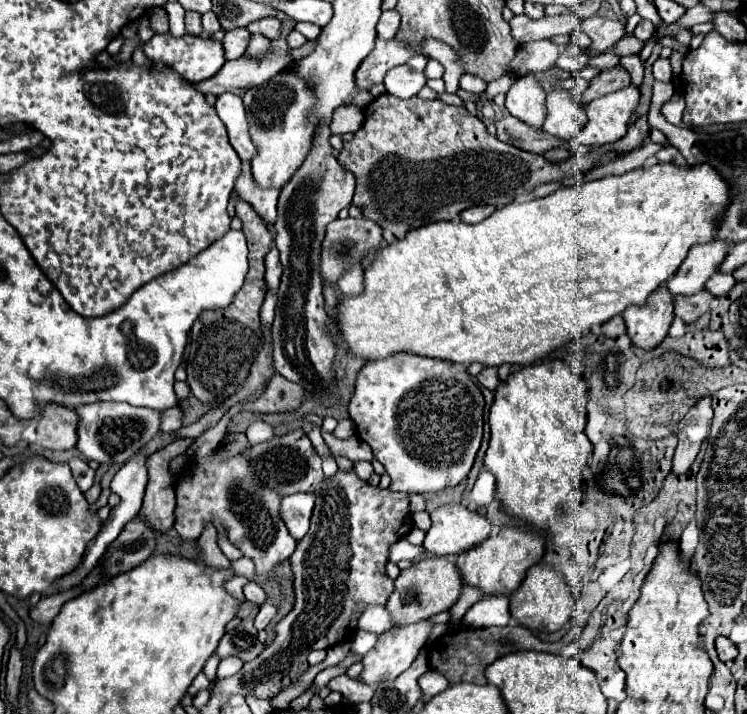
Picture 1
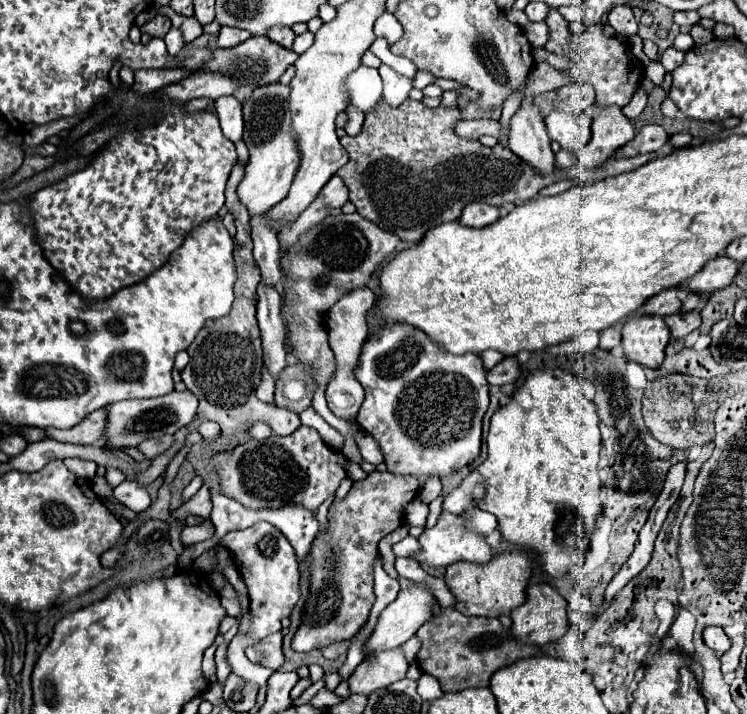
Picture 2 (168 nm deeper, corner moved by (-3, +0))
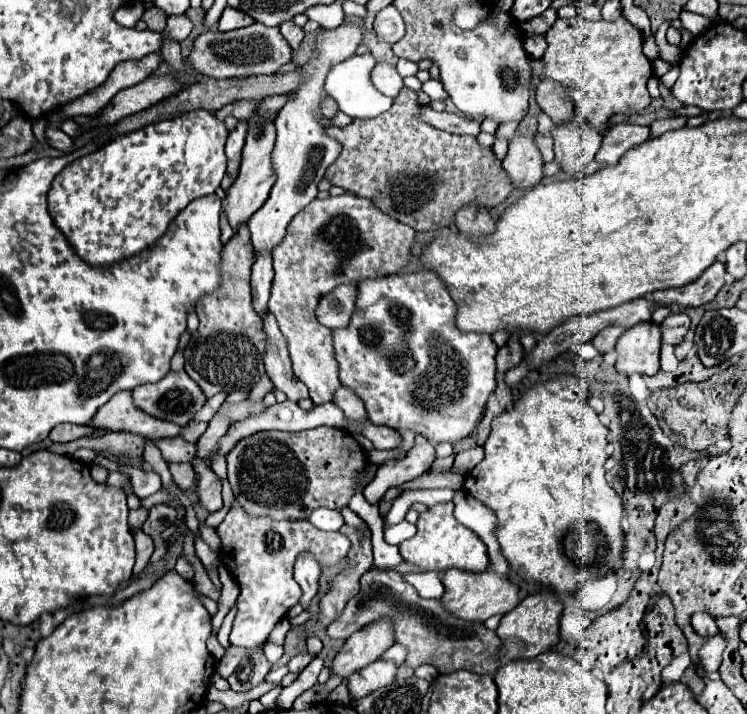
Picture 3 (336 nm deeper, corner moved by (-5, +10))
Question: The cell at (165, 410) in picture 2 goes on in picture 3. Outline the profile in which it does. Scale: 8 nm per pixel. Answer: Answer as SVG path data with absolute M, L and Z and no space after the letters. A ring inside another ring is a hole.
M185 370L169 372L153 384L141 384L133 390L133 402L147 414L185 426L205 404L205 394Z

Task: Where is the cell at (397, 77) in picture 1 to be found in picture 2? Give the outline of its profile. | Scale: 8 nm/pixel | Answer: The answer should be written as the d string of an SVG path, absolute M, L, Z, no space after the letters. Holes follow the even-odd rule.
M387 64L379 66L379 74L383 78L383 86L385 86L383 98L387 100L387 104L391 104L391 106L403 104L409 98L409 92L413 90L413 78L401 76Z

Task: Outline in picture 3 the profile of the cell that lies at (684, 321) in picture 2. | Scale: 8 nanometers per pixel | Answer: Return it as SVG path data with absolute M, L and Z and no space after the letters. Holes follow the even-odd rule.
M671 314L667 316L659 326L661 326L661 344L671 344L677 346L683 342L687 330L689 330L689 316L687 314Z

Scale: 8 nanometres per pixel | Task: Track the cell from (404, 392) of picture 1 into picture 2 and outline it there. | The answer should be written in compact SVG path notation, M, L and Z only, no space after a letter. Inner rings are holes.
M407 324L383 326L363 344L355 376L365 388L365 400L355 420L377 440L389 472L397 476L415 476L425 482L431 476L445 478L469 466L479 456L481 420L489 406L489 384L479 356L451 356L427 340L427 334Z

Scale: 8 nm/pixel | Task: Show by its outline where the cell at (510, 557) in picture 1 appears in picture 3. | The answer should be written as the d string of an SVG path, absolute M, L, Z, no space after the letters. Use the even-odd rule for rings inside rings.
M491 568L485 574L461 574L459 570L447 570L443 574L445 594L441 596L443 608L465 622L485 622L491 616L503 616L519 604L519 588L507 578L501 578Z

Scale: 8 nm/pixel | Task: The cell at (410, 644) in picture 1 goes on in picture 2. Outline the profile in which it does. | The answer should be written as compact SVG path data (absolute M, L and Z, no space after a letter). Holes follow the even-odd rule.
M403 648L383 650L373 656L367 656L351 674L349 688L355 694L369 696L379 688L387 688L393 682L405 678L409 662L405 662Z

